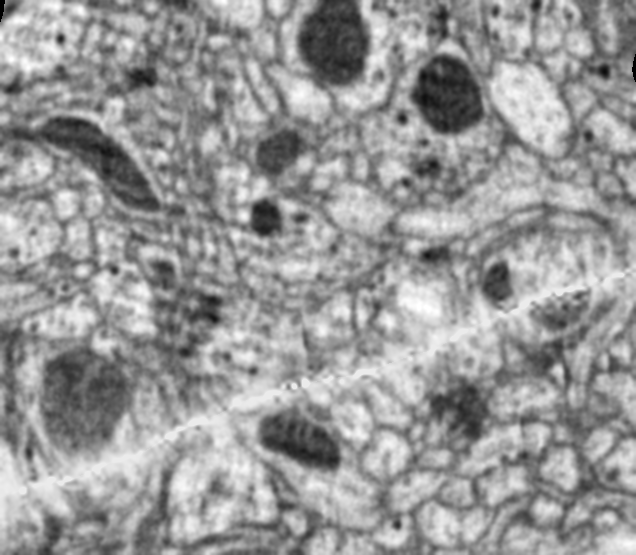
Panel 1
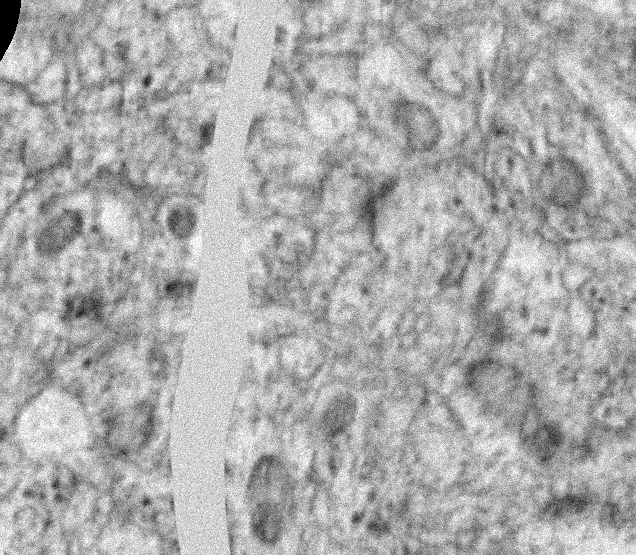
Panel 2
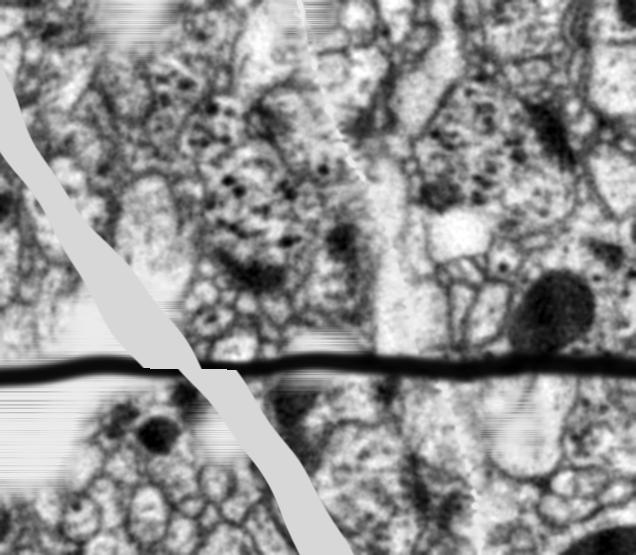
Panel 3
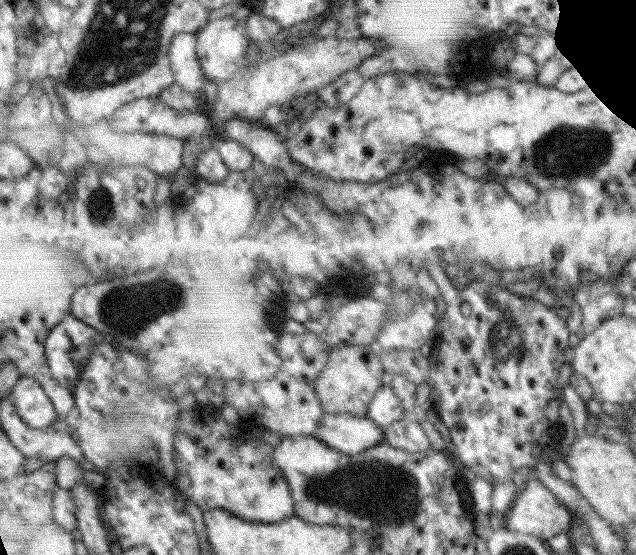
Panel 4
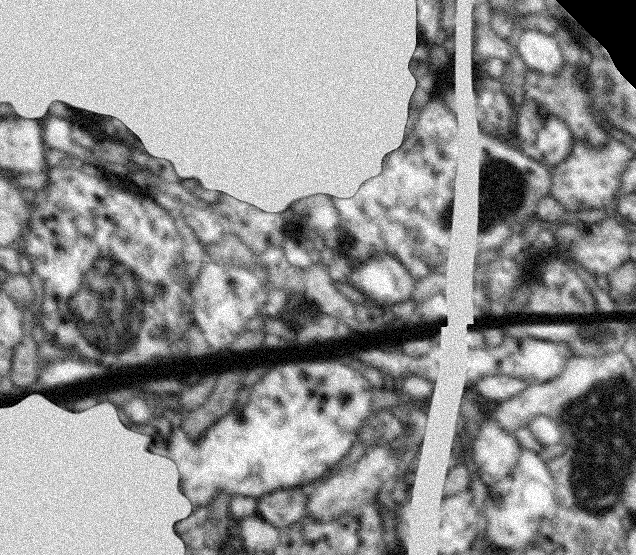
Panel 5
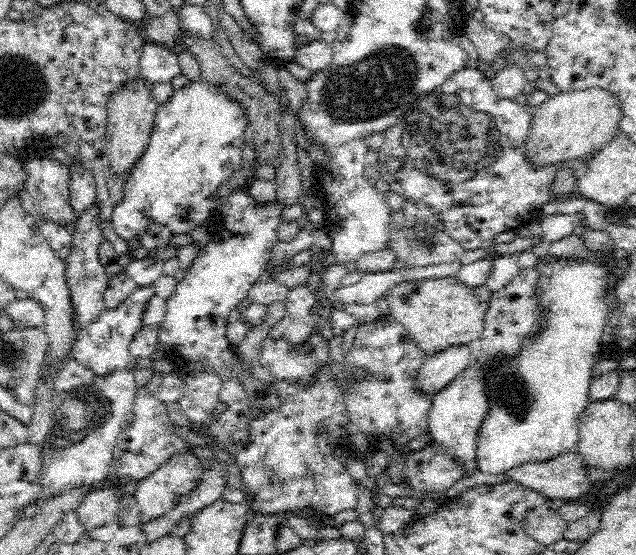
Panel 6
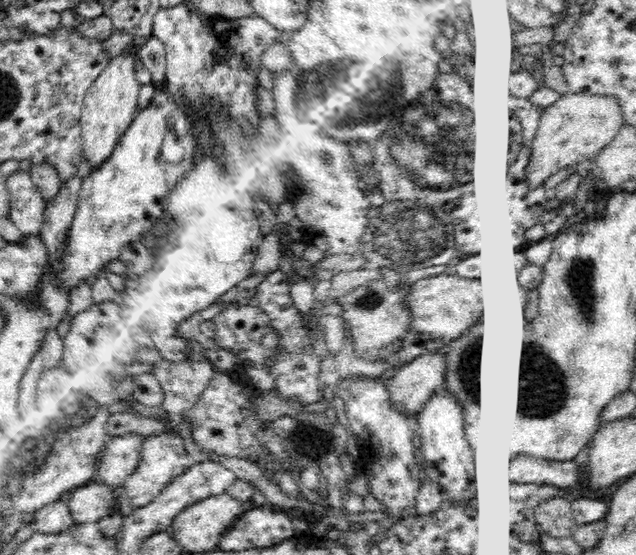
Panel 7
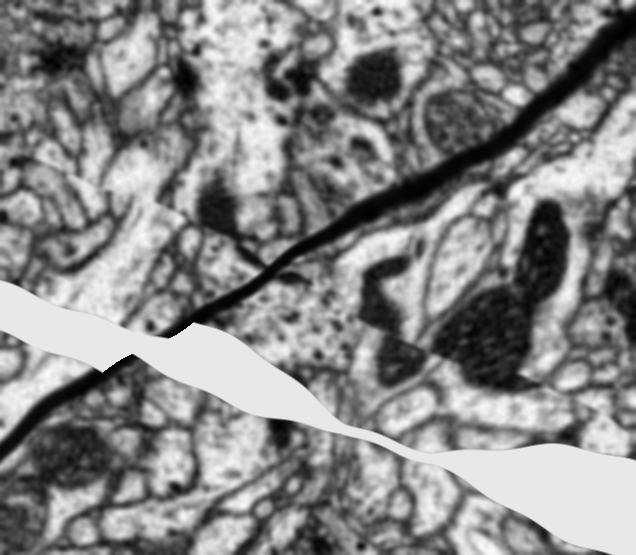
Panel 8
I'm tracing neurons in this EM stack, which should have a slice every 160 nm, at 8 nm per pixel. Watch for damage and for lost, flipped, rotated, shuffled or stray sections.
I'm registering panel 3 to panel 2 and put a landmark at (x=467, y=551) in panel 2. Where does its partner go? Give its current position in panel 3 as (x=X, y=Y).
(x=557, y=54)

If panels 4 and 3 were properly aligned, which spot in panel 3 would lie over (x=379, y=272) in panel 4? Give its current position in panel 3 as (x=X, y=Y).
(x=354, y=233)

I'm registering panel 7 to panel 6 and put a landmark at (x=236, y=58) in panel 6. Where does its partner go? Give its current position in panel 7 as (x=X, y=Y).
(x=198, y=49)

